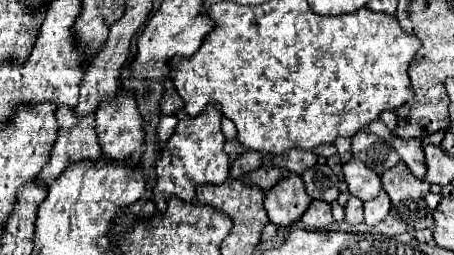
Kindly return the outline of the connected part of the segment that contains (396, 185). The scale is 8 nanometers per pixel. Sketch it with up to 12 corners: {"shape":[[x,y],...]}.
{"shape":[[405,162],[387,170],[391,214],[415,230],[433,228],[429,184]]}

